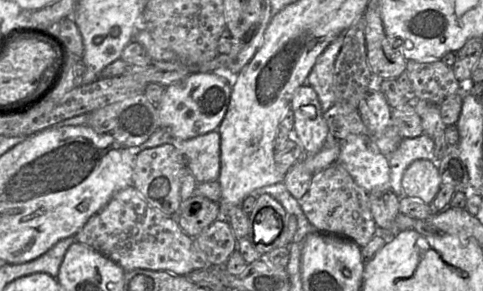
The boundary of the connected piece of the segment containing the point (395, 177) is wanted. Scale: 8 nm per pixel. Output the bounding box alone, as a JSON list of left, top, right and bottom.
[388,134,434,196]

